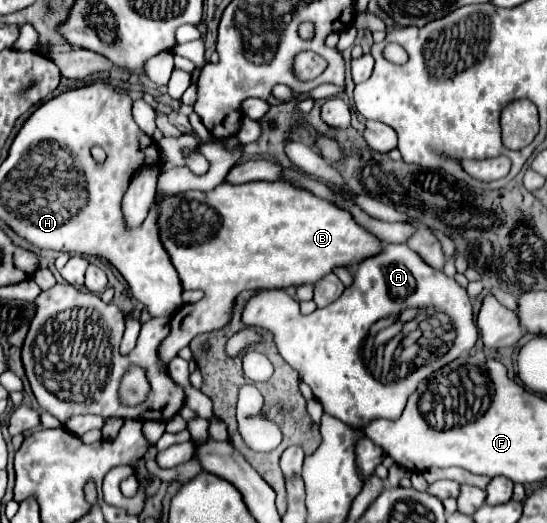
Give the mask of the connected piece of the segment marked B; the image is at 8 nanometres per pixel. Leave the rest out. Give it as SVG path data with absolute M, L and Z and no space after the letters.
M221 182L209 192L183 192L163 196L157 204L159 238L175 270L181 276L183 290L203 290L205 296L199 304L183 306L171 320L171 334L159 346L161 362L169 362L177 352L201 332L223 328L233 310L233 302L243 290L257 288L287 288L299 284L315 284L337 266L351 266L381 250L381 240L363 230L347 208L329 204L307 190L293 188L287 182L247 182L229 184Z

